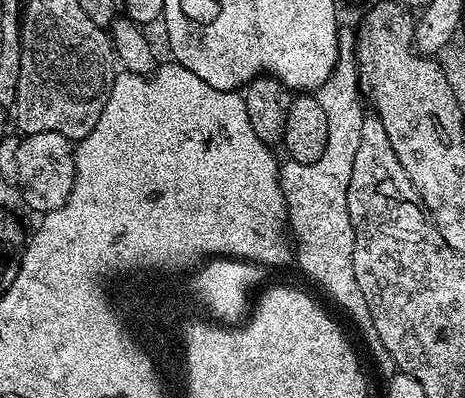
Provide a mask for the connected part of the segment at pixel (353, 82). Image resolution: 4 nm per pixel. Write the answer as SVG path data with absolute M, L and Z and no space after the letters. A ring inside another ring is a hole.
M355 24L340 25L340 54L330 79L326 79L326 83L322 83L318 91L322 111L326 111L326 123L330 123L326 151L322 151L322 159L314 159L314 163L285 160L280 167L280 186L288 208L288 229L294 242L295 264L300 264L301 271L310 280L317 281L352 316L352 321L360 328L377 367L387 375L392 375L397 372L396 364L390 351L386 351L386 346L382 344L382 338L378 336L378 327L374 327L370 307L366 307L366 299L362 299L358 279L354 279L356 236L350 223L350 211L346 207L350 171L354 171L354 151L358 151L358 143L362 139L362 119L366 116L360 68L356 62L356 30Z

